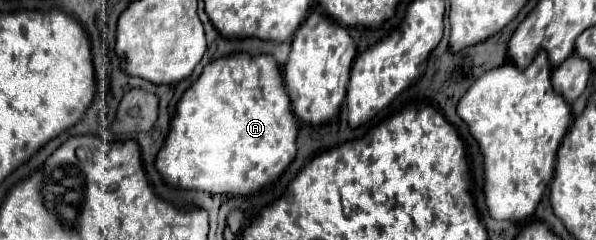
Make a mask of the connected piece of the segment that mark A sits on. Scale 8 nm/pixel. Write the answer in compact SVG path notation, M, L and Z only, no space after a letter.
M232 54L210 62L192 88L182 94L170 132L154 166L166 184L182 190L200 190L220 196L248 196L280 178L290 166L296 156L298 130L276 60L266 54L254 58L248 54Z

